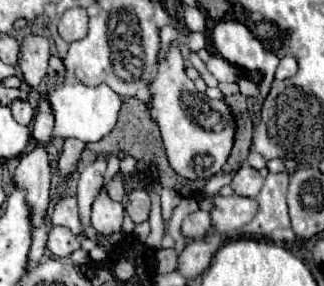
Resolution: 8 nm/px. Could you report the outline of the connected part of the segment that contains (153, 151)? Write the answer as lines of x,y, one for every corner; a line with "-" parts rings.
131,97
123,103
121,111
119,111
119,119
117,119
117,125
113,127
113,131
101,139
99,143
87,143
85,145
85,151
93,151
97,153
99,157
107,157
107,155
117,155
117,153
125,153
125,155
131,155
135,161
145,161
145,163
155,163
157,171
159,171
159,183
165,185
165,187
175,187
177,185
177,193
183,195
183,197
193,197
193,181
189,179
181,179
171,167
169,167
169,161
165,159
165,147
163,147
163,141
161,141
161,135
159,135
159,127
157,123
151,119
149,115
149,109
143,101
139,101
137,97

